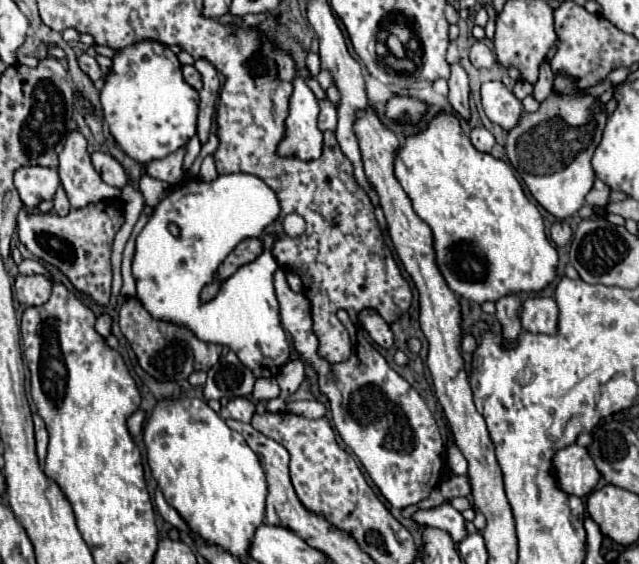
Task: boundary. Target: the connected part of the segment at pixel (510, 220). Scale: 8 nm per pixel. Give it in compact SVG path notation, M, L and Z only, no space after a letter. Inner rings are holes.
M439 113L429 123L429 129L407 137L397 153L395 175L413 201L415 213L433 229L437 265L455 295L481 305L485 301L497 301L507 293L543 291L555 279L559 263L557 251L547 241L541 213L525 197L514 169L505 161L479 153L453 115Z

